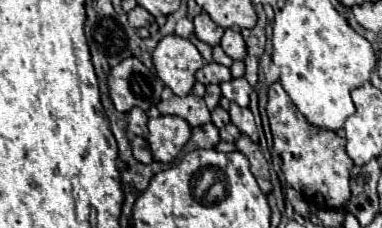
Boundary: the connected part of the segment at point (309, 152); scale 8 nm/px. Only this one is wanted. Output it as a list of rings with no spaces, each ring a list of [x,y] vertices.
[[[279,79],[269,87],[267,95],[267,117],[273,133],[273,149],[283,161],[281,171],[287,185],[301,193],[315,209],[345,209],[351,199],[349,171],[353,167],[353,159],[345,153],[345,139],[337,133],[329,133],[329,129],[309,125],[293,101],[289,101],[289,95]]]

